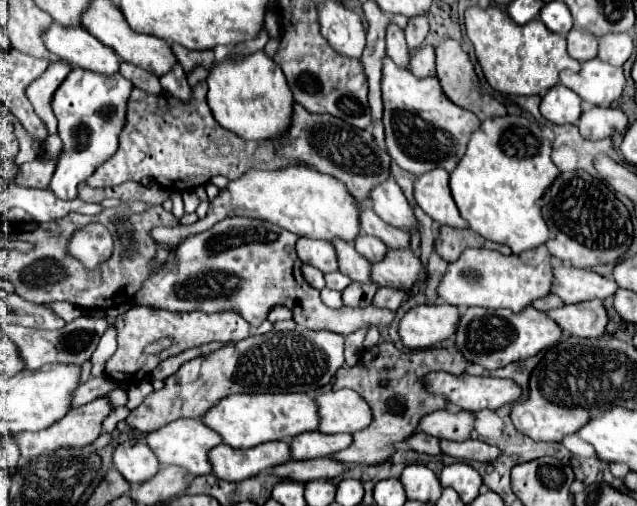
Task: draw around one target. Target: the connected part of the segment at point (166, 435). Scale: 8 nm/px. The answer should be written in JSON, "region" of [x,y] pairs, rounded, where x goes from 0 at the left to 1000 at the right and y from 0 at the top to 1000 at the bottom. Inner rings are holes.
{"region":[[[278,828],[253,844],[250,852],[231,856],[228,872],[240,887],[240,895],[250,903],[253,919],[281,919],[281,923],[290,923],[297,939],[309,943],[309,939],[334,935],[334,923],[328,915],[328,891],[347,875],[347,864],[331,844],[322,844],[312,828]]]}

